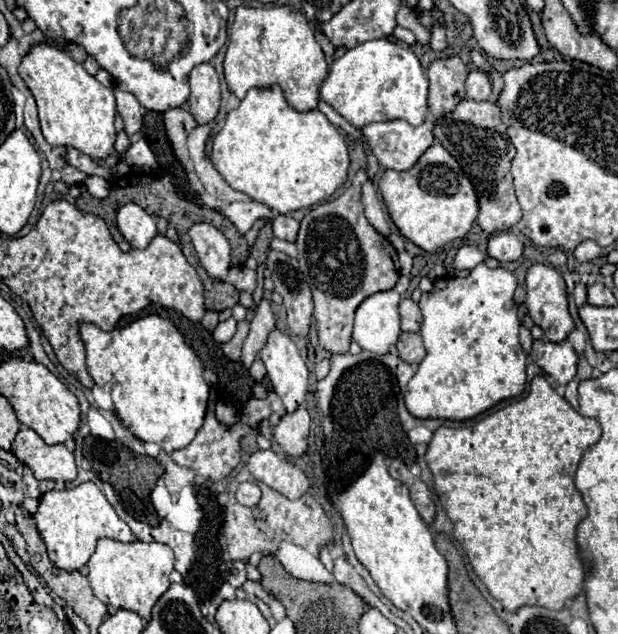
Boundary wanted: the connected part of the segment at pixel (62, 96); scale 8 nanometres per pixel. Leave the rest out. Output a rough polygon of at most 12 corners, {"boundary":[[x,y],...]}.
{"boundary":[[66,51],[18,73],[50,145],[114,153],[116,101]]}

